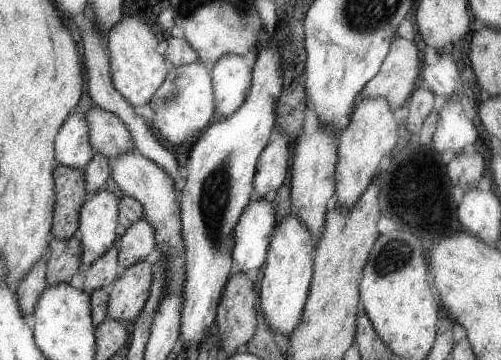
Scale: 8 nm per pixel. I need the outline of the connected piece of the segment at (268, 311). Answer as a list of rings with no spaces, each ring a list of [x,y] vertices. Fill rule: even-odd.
[[[290,214],[272,232],[272,242],[264,266],[264,276],[260,282],[260,308],[266,324],[290,338],[290,334],[298,328],[300,318],[304,314],[308,295],[311,292],[312,279],[315,274],[316,236],[308,232],[299,216]]]

